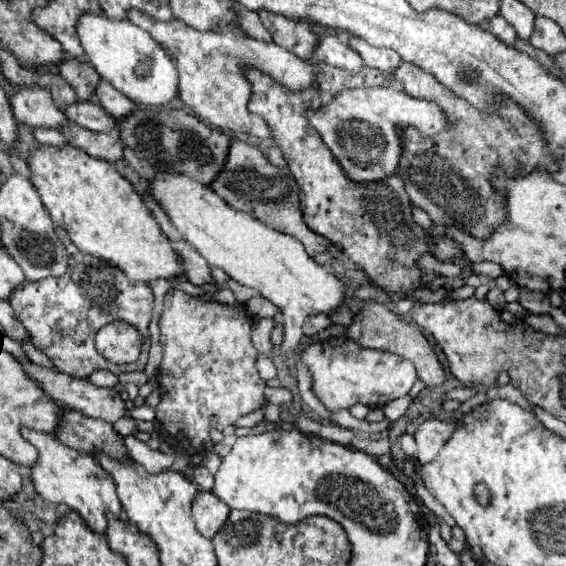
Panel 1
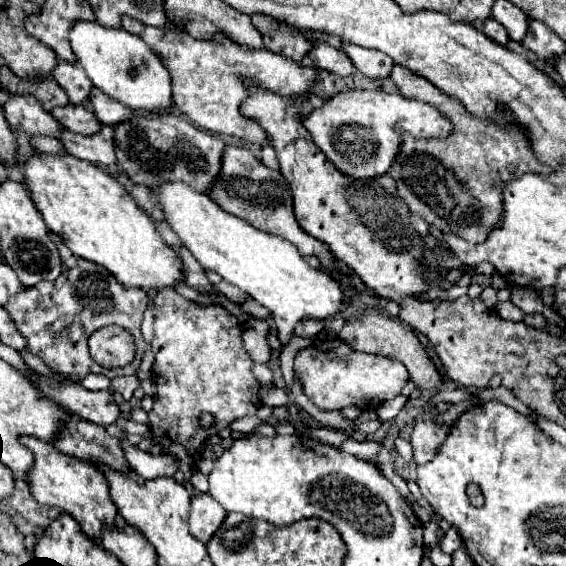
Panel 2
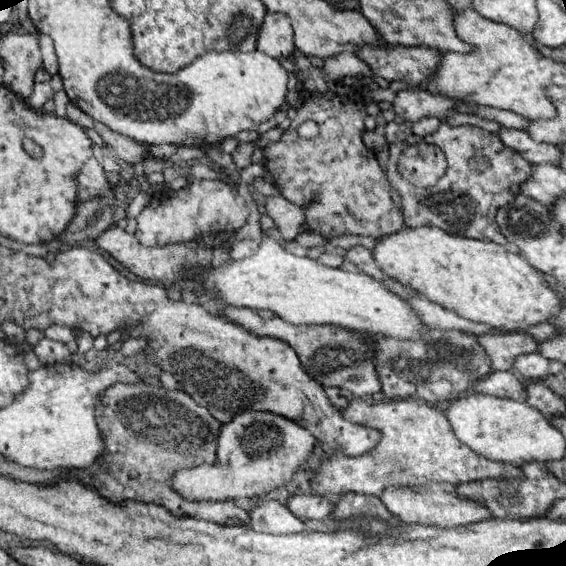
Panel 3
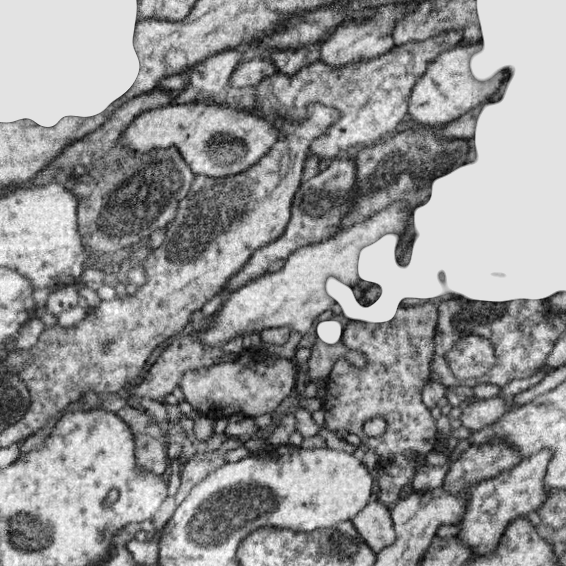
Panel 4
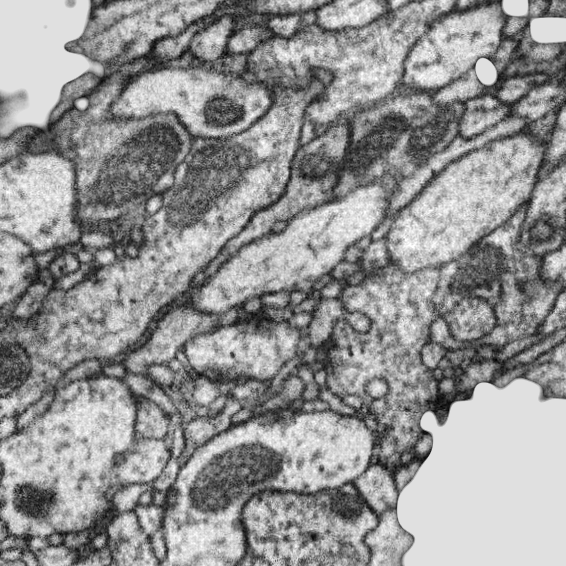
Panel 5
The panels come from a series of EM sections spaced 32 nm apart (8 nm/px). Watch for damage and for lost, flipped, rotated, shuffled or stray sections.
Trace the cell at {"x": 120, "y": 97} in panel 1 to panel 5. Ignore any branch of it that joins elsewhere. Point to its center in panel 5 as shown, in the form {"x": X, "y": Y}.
{"x": 472, "y": 84}

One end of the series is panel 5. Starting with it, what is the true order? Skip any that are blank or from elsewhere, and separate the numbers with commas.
5, 4, 3, 2, 1

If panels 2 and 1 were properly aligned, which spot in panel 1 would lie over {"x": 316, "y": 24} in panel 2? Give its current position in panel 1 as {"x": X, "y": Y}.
{"x": 326, "y": 23}

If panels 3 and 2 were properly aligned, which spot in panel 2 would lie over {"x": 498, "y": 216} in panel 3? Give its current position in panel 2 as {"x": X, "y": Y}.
{"x": 58, "y": 273}

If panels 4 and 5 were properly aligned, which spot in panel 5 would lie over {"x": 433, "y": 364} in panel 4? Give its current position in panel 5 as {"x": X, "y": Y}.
{"x": 435, "y": 324}

